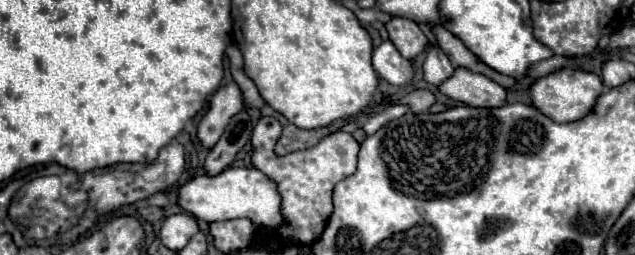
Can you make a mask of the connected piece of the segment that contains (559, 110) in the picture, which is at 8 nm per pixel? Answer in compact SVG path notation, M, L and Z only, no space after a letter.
M562 68L558 72L552 72L536 80L536 84L530 88L530 96L534 106L554 122L576 122L594 110L602 90L604 90L604 84L598 74L586 72L580 68Z

